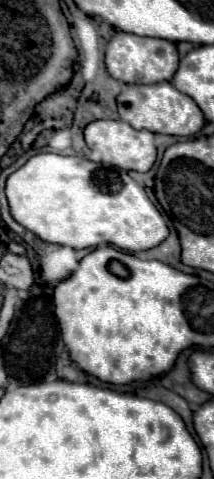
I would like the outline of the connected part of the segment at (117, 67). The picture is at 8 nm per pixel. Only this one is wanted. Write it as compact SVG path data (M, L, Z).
M117 32L107 42L105 64L107 64L107 72L115 80L121 80L127 84L155 84L155 82L165 82L173 78L179 64L179 54L175 44L169 40L143 38L129 32Z

